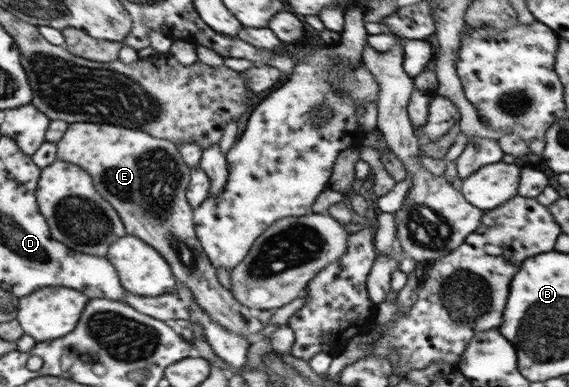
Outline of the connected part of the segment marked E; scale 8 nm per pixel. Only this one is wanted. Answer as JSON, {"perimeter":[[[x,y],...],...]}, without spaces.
{"perimeter":[[[77,122],[68,124],[63,137],[56,143],[56,159],[71,162],[87,170],[99,195],[106,199],[121,217],[126,233],[138,237],[156,249],[170,265],[178,283],[188,287],[200,308],[210,315],[209,319],[221,327],[246,337],[249,341],[257,340],[257,333],[265,329],[258,318],[251,316],[251,308],[241,305],[225,286],[221,285],[216,274],[216,267],[211,263],[202,248],[195,231],[193,210],[186,198],[191,170],[184,162],[179,147],[167,139],[153,137],[139,129],[129,129],[121,125],[103,125],[99,123]]]}

